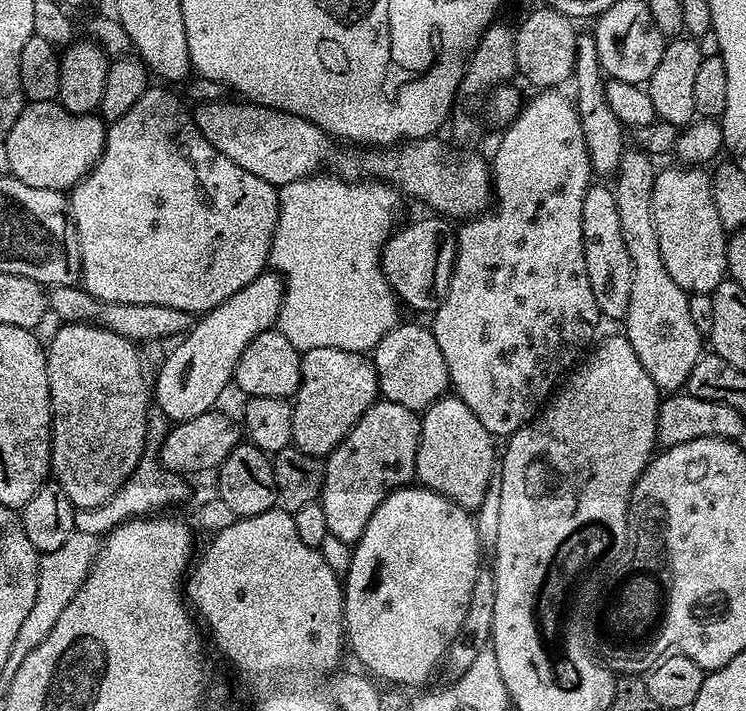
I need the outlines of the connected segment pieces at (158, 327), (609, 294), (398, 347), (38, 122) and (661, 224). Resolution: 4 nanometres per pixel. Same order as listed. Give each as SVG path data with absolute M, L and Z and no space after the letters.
M80 286L52 288L47 293L47 297L51 315L56 315L57 321L69 324L90 324L94 322L100 328L110 330L114 334L133 342L141 342L140 340L168 340L171 336L180 338L194 323L194 316L191 312L174 310L170 306L106 302L96 296L91 296Z
M593 186L588 189L582 202L582 238L586 254L586 274L590 274L590 290L594 290L600 315L607 319L609 316L616 322L623 321L630 306L632 263L630 250L626 250L626 242L622 238L622 218L618 218L618 202L611 187Z
M413 322L404 323L397 323L396 327L376 342L370 359L380 387L379 395L390 402L398 402L398 406L406 406L406 410L420 414L449 391L446 358L442 358L442 350L438 350L438 342L434 342L432 330L422 329Z
M34 100L25 103L22 114L18 114L14 126L10 126L3 137L6 142L8 172L22 182L26 182L26 186L38 186L42 190L58 190L59 192L71 190L100 161L100 156L104 152L105 135L106 124L99 115L79 116L65 110L56 100Z
M700 166L661 167L656 174L652 209L658 234L658 250L666 271L689 294L709 294L728 276L728 236L718 218L712 197L712 178Z

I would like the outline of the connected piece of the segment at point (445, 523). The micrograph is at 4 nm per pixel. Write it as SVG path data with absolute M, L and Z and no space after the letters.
M423 486L396 488L380 503L378 510L374 510L374 514L370 514L370 522L366 522L366 530L362 530L362 538L356 540L351 552L352 557L348 560L348 577L345 575L342 580L344 590L344 631L346 633L347 647L349 644L352 647L353 654L360 659L361 666L359 665L359 667L365 673L375 677L377 681L389 680L392 684L426 683L431 678L432 671L439 664L442 664L442 661L447 657L450 642L458 634L458 630L462 626L462 618L466 618L475 576L482 565L482 559L480 559L482 547L476 533L475 519L470 515L469 509L458 506L452 500L447 500L442 494L431 492L429 488Z

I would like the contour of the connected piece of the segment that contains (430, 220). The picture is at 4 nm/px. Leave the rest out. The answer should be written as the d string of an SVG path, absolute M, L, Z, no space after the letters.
M428 214L425 220L416 220L405 228L397 227L380 251L380 265L384 271L384 277L392 291L405 305L409 304L413 313L418 311L436 311L436 307L446 298L452 267L456 261L456 232L448 229L449 221L439 214Z

